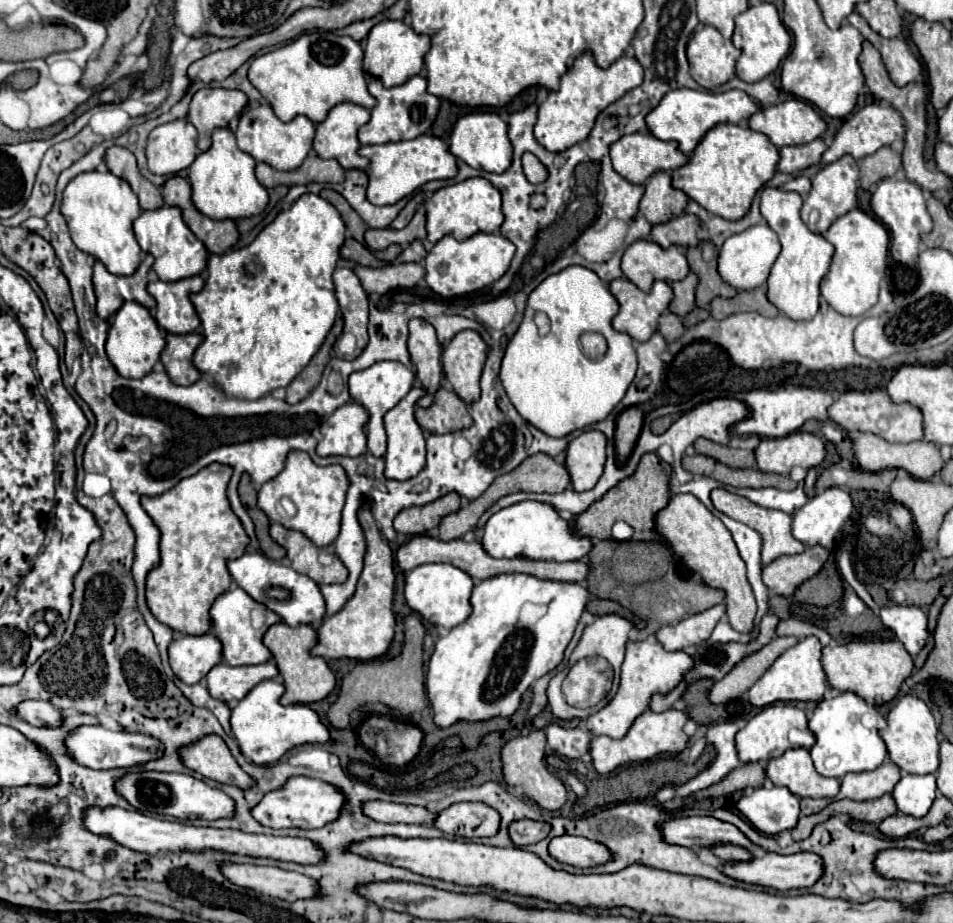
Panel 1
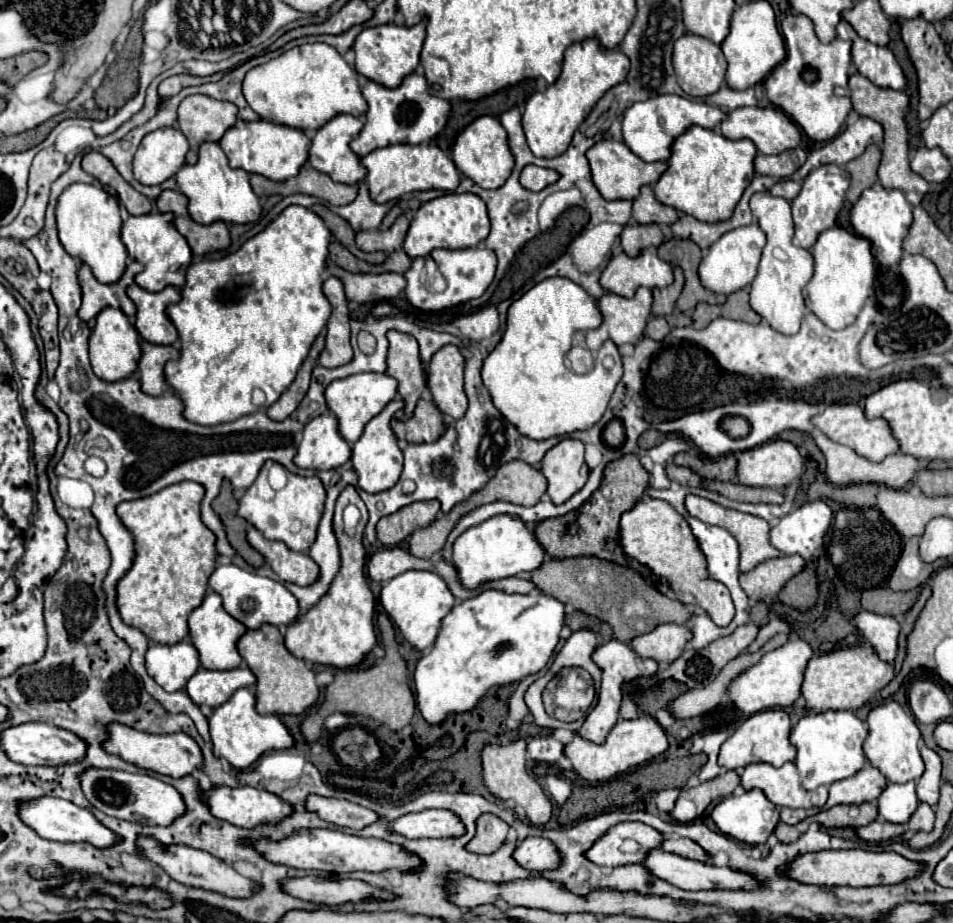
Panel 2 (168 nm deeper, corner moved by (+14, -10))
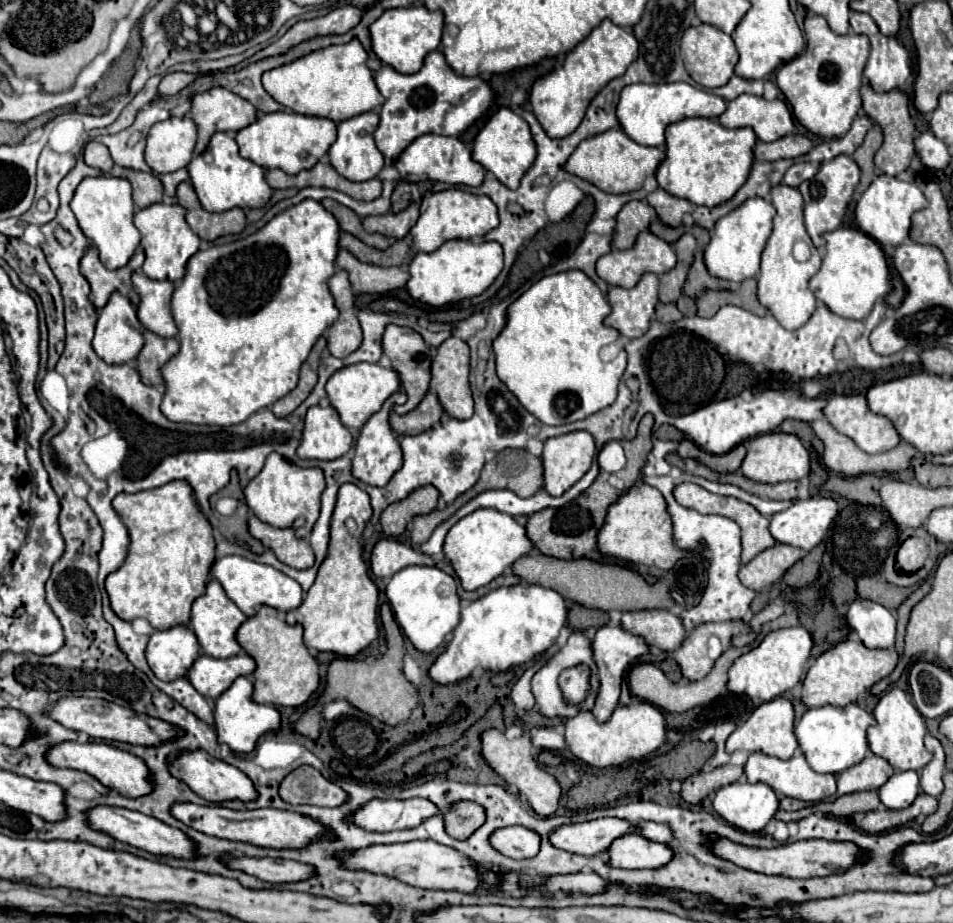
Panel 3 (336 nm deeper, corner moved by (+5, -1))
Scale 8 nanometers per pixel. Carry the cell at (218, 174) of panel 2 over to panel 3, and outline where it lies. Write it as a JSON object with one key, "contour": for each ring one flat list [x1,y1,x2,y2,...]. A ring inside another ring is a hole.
{"contour":[[215,132,207,150,195,156,189,166,191,184,199,196,201,206,207,212,225,212,235,206,239,208,263,208,271,198,271,188,265,182,265,170,251,160,239,156,237,142,231,134]]}

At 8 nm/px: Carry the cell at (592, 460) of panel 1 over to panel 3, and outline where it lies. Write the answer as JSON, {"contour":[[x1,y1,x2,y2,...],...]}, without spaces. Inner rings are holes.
{"contour":[[585,430,545,440,541,456,545,468,543,488,551,496,561,496,585,476,595,456,597,456,595,440]]}

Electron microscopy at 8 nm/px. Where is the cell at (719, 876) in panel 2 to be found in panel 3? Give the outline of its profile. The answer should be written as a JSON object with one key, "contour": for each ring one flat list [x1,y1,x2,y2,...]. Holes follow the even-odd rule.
{"contour":[[629,834,611,844,607,860,615,868,661,868,673,860,675,852,661,842,651,842,639,834]]}

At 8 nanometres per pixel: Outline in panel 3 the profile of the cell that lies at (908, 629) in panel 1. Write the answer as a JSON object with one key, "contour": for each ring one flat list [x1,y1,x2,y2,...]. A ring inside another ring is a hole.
{"contour":[[857,598,845,614,849,626,859,634,867,648,893,648,897,618,881,604]]}

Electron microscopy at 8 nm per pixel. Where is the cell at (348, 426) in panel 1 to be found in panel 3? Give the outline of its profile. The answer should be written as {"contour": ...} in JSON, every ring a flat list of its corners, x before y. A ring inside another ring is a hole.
{"contour":[[313,406,305,416,305,430,297,454,301,458,335,460,353,446,351,432,341,424,333,406]]}

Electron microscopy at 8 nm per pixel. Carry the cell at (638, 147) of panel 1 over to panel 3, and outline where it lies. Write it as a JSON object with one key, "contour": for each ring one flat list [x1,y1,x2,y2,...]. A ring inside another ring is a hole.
{"contour":[[611,128,603,134,583,140,577,146,577,150,569,156,569,160,563,164,563,170,583,180,589,180,603,192,623,194,623,192,639,190,643,186,643,180,657,172,663,158,665,158,665,152,661,148,649,148,649,146,635,144,621,128]]}

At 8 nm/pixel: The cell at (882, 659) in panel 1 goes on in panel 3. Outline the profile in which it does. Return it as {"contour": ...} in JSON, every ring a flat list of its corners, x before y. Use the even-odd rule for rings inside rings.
{"contour":[[847,638,821,656,815,658,813,666,807,670,807,676,803,680,803,704,807,708,817,706,847,706,857,702,857,698,871,690,875,682,889,676,897,666,897,652,895,650,871,650,857,638]]}

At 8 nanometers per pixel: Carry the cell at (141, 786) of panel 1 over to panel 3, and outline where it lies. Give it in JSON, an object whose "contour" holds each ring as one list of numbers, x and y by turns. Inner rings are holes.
{"contour":[[63,742,63,744,59,744,59,746,55,746,47,752,47,760,57,768,73,768,73,770,87,772,89,776,99,780,105,788,115,790,125,798,141,798,141,796,151,794,153,788,155,788,155,782,151,780,149,766,141,758,137,758,129,752,123,752,119,748,113,748,111,744,103,744,103,742,89,742,89,744]]}

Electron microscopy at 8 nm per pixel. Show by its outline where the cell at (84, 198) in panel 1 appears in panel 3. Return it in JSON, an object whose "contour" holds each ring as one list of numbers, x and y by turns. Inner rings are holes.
{"contour":[[113,176,83,178,73,194,71,210,83,234,99,250,99,258,103,258,103,266,107,266,109,270,123,268,133,256,141,240,139,230,133,226,135,204,131,198,131,184,123,178,113,178]]}

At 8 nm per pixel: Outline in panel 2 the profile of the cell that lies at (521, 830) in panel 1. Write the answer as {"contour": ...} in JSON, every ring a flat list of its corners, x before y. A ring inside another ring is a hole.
{"contour":[[490,813,480,815,476,823,476,835,466,845,466,849,472,853,492,853,506,841,506,833,508,825,502,819]]}

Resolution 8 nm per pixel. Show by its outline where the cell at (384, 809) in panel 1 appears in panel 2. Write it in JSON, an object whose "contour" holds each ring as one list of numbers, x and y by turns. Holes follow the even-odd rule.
{"contour":[[308,795,306,797,306,811,318,813,324,821,338,825,338,827,350,827,350,829,362,829,378,819,378,815,362,805,350,803,346,799,336,797,320,797,320,795]]}

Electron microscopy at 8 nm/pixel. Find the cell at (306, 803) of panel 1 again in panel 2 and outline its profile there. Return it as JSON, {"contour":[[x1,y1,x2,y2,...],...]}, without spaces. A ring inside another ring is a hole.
{"contour":[[210,787,210,789,202,789,202,801,208,805,210,813,222,821,228,821,232,825,238,827,256,827,258,823,276,823,280,819,284,819,286,815,292,813,292,807,288,803,284,803,280,797,262,791,262,789,254,789,254,787]]}

